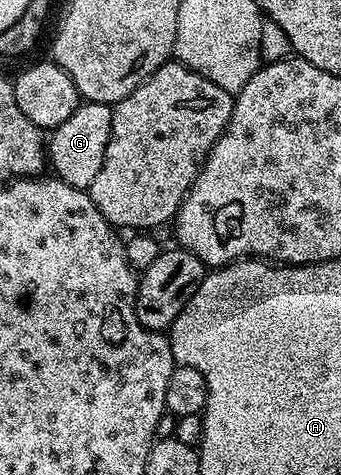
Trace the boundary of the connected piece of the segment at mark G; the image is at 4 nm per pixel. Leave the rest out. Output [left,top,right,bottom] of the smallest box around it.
[45,101,113,191]

